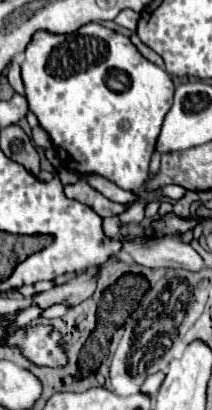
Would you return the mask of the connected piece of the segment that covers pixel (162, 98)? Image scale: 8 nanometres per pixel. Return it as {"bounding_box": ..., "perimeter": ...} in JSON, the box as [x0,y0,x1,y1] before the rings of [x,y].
{"bounding_box":[22,23,174,193],"perimeter":[[[88,23],[68,35],[38,31],[26,47],[22,81],[30,111],[48,131],[52,145],[66,169],[80,175],[102,175],[120,189],[132,193],[146,183],[150,155],[154,153],[164,115],[172,107],[174,85],[170,75],[144,59],[126,35],[106,29],[100,23]]]}

